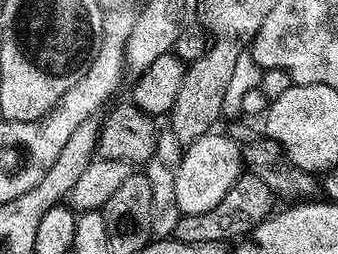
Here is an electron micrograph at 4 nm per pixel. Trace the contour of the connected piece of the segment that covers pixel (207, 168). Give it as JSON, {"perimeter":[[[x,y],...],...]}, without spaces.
{"perimeter":[[[221,131],[203,133],[194,144],[187,146],[184,158],[178,167],[178,183],[174,191],[178,194],[178,207],[181,214],[198,215],[198,211],[210,211],[230,187],[240,178],[242,172],[242,149],[235,145]]]}

